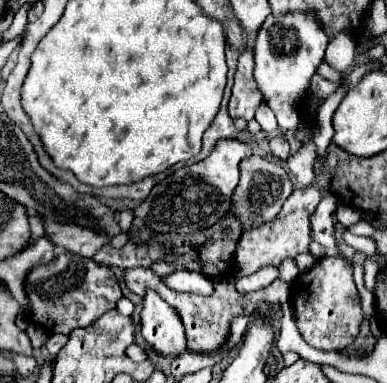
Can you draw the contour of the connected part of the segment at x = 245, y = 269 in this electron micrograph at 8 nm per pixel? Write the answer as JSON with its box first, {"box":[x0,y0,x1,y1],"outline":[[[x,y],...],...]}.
{"box":[236,184,322,276],"outline":[[[316,184],[304,188],[304,190],[294,190],[282,212],[270,222],[264,224],[262,228],[252,228],[242,234],[238,246],[236,246],[236,276],[248,276],[258,272],[264,266],[280,266],[282,260],[294,258],[300,252],[308,252],[310,246],[310,216],[314,214],[316,206],[322,200],[322,192]]]}

